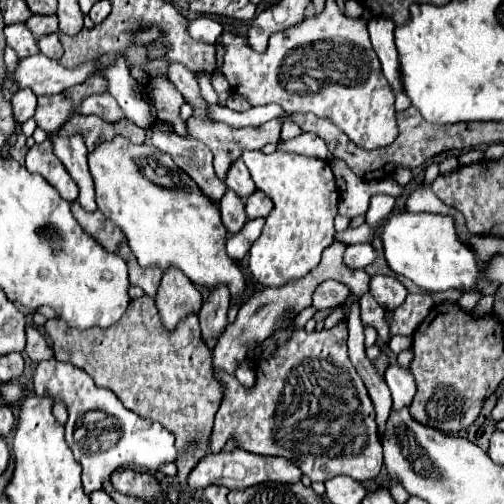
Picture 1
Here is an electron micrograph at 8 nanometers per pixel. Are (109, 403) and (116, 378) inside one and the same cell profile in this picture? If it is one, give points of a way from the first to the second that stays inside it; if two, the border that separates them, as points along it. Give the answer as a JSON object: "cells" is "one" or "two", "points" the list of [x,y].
{"cells":"two","points":[[79,367],[83,368],[93,378],[97,386],[108,388],[111,392],[114,392],[117,398],[129,410],[146,419]]}

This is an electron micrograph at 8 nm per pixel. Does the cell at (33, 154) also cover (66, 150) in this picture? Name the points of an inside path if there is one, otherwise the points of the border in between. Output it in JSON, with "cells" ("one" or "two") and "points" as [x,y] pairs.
{"cells":"two","points":[[51,135],[54,153],[61,160],[70,177],[77,183],[79,189],[77,201]]}

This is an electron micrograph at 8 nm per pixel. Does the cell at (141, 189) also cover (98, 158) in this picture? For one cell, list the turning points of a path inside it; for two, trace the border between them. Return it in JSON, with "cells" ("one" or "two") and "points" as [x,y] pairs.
{"cells":"one","points":[[120,174]]}

